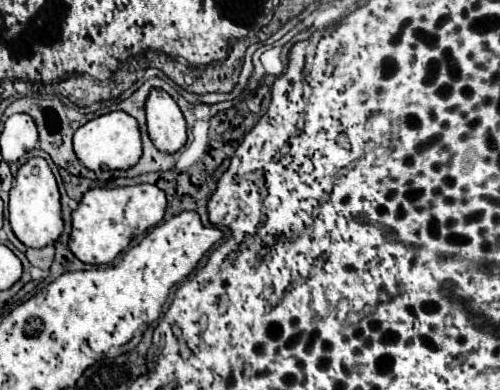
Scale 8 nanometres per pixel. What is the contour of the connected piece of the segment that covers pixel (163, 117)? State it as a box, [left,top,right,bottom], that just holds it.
[146,89,186,153]

